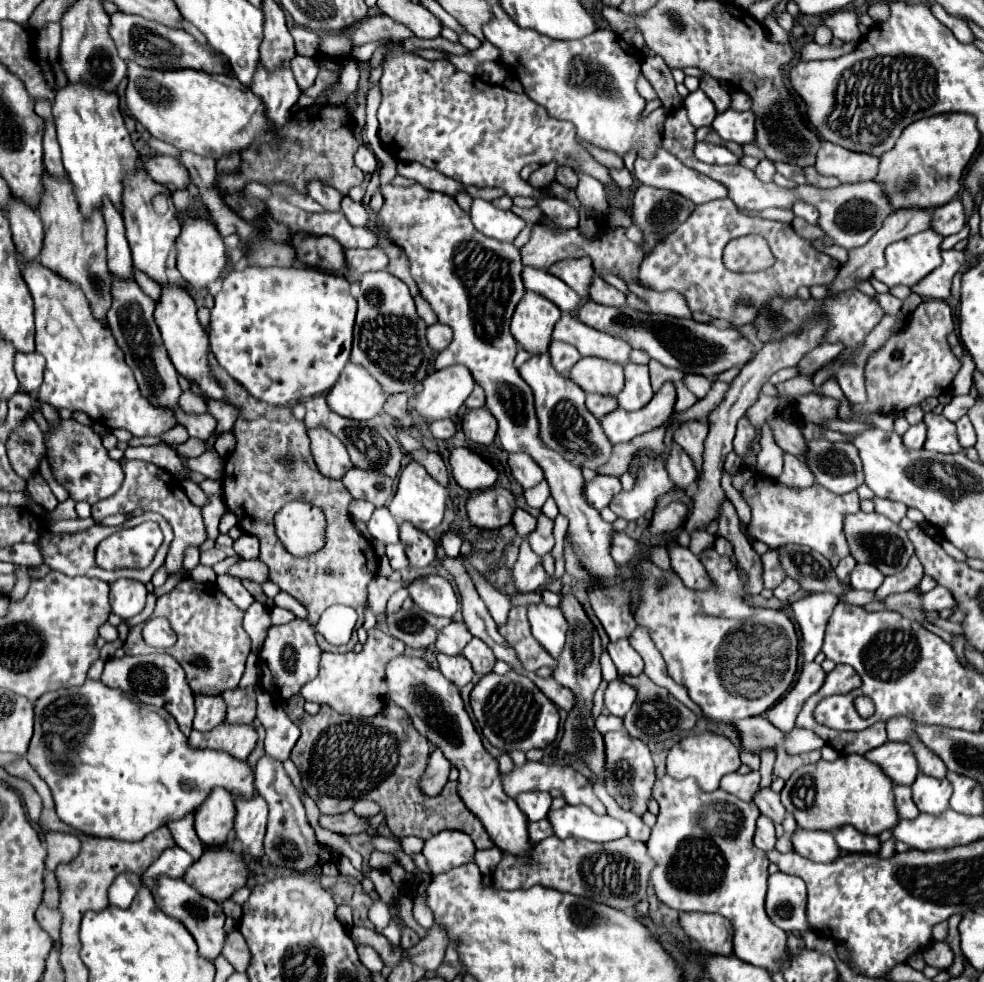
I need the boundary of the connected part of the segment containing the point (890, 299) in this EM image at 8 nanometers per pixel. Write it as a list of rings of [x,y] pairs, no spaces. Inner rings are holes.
[[[878,294],[876,298],[878,298],[884,314],[888,314],[888,316],[896,316],[902,310],[902,300],[894,298],[892,294]]]

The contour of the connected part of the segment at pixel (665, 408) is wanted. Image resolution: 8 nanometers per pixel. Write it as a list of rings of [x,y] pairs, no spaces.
[[[664,382],[658,392],[654,392],[654,398],[640,410],[628,412],[628,410],[614,410],[602,420],[602,428],[606,436],[618,444],[618,442],[630,442],[634,436],[654,430],[656,426],[664,424],[668,416],[674,412],[676,402],[676,386],[674,382]]]

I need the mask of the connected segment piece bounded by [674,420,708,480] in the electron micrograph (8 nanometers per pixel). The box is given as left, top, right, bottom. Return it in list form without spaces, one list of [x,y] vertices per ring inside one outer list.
[[[690,420],[682,426],[678,426],[678,430],[674,432],[674,440],[684,448],[684,452],[688,452],[692,462],[696,462],[698,480],[700,480],[700,460],[704,454],[704,436],[706,434],[708,434],[708,426],[698,420]]]

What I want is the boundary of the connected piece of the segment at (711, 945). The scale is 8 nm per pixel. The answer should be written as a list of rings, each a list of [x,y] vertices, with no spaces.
[[[684,912],[680,914],[680,926],[700,950],[714,956],[732,954],[732,928],[724,916]]]

